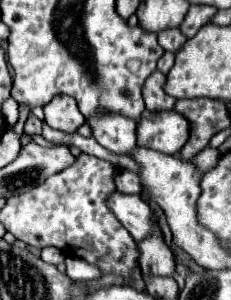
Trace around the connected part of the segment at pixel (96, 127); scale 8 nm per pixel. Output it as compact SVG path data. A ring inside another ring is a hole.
M108 114L88 120L94 138L114 154L132 154L136 150L136 124L120 114Z

